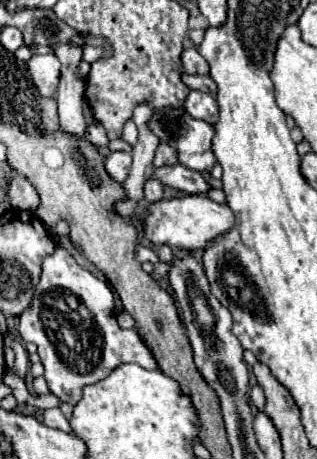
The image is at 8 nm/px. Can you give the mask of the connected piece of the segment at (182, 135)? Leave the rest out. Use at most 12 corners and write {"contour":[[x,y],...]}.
{"contour":[[182,107],[156,109],[160,141],[176,143],[184,167],[208,173],[214,127]]}

